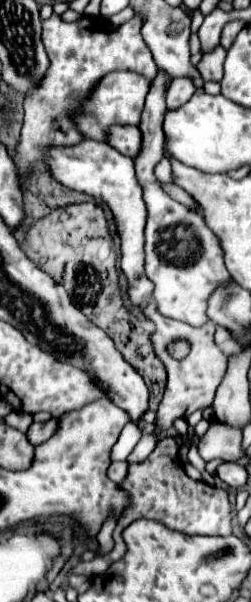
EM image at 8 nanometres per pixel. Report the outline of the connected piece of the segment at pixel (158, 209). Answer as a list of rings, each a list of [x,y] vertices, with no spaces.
[[[159,71],[157,77],[151,81],[151,89],[147,93],[147,103],[143,109],[141,119],[141,133],[143,133],[143,149],[139,157],[135,159],[135,171],[137,179],[143,187],[143,197],[147,203],[147,227],[145,227],[145,273],[155,285],[155,299],[159,303],[159,313],[177,319],[183,323],[189,323],[193,327],[201,327],[207,323],[207,299],[209,295],[221,285],[221,281],[229,281],[229,271],[223,265],[223,253],[221,245],[217,241],[217,235],[205,225],[203,217],[189,211],[185,205],[169,199],[161,187],[157,185],[157,179],[153,175],[153,167],[163,159],[163,117],[167,111],[165,105],[165,83],[169,75],[165,71]]]

